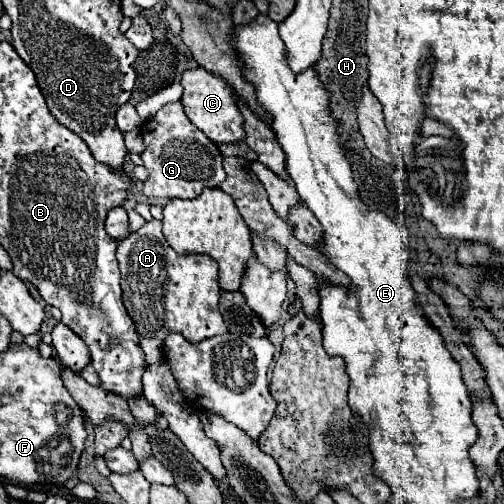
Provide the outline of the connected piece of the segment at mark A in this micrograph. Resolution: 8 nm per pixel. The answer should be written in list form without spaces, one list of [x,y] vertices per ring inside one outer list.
[[[151,220],[117,246],[123,304],[135,322],[137,334],[141,338],[163,340],[167,334],[179,332],[189,342],[225,334],[227,326],[217,306],[221,294],[217,284],[217,262],[203,254],[175,252],[167,244],[161,226],[161,220]]]

